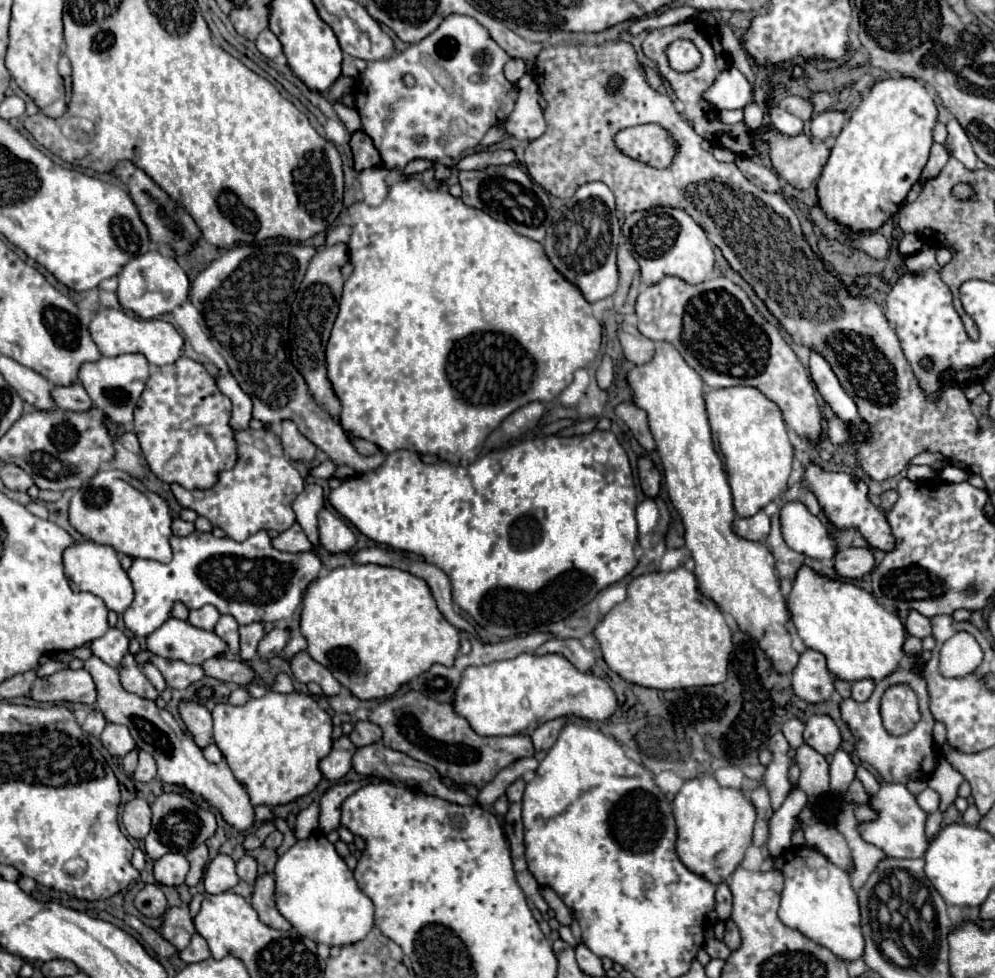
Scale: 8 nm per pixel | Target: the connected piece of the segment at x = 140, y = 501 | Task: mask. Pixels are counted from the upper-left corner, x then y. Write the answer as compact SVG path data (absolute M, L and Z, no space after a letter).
M100 470L72 496L70 524L82 536L98 544L108 544L130 558L150 558L164 564L172 560L168 544L168 538L172 536L172 518L168 504L156 492L150 492L140 480L122 470Z

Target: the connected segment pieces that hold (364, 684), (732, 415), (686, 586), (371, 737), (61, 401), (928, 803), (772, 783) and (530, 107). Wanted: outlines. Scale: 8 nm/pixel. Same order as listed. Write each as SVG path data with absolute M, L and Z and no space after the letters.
M378 564L340 566L312 580L302 598L300 632L308 640L312 660L326 666L360 700L390 696L402 684L424 674L432 664L454 664L456 652L460 650L460 632L438 610L430 586L410 572Z
M748 386L710 390L704 400L715 450L724 456L734 510L744 518L754 516L786 490L786 480L792 472L794 448L788 440L782 414L762 392Z
M676 568L670 572L650 572L634 578L628 584L626 600L616 604L594 628L592 636L600 644L600 652L606 664L622 676L626 682L656 688L656 690L676 690L690 686L722 684L728 672L728 658L732 652L732 632L720 612L720 608L698 590L698 580L686 568Z
M356 722L350 740L354 746L368 746L382 738L382 730L372 722Z
M82 384L54 386L52 388L52 398L58 404L58 408L70 410L70 412L88 412L94 406Z
M926 788L926 790L918 796L918 800L922 802L922 804L920 804L922 808L926 808L926 810L938 810L938 796L936 796L934 790Z
M776 732L770 738L768 750L772 752L772 762L766 766L762 782L770 792L770 800L772 800L774 810L778 810L782 806L782 802L786 800L786 796L792 790L792 782L788 778L788 768L794 764L794 760L788 756L788 748L790 746L788 746L782 732Z
M524 76L518 82L518 100L514 104L514 110L504 122L504 130L512 134L518 140L536 140L546 130L546 120L542 114L542 108L538 104L540 92L534 84L532 76Z

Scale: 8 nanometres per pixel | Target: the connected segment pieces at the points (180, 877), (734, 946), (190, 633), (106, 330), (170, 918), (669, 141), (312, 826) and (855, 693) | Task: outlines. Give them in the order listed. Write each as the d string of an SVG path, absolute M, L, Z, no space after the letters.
M166 854L154 864L154 878L164 886L180 886L188 874L188 860L182 854Z
M726 920L726 932L724 932L724 944L734 952L740 948L740 932L738 926L732 920Z
M168 618L158 630L154 630L146 638L146 648L162 658L182 660L186 664L202 664L228 650L226 642L214 632L194 628L178 618Z
M114 308L94 312L88 328L90 328L92 340L96 342L102 356L118 356L118 354L140 352L154 366L174 364L180 358L182 346L184 346L184 338L178 334L178 330L170 322L164 322L164 320L136 320L136 318L126 316L122 310L114 310Z
M184 904L182 908L172 906L166 910L166 916L162 920L162 924L158 926L158 932L162 938L166 938L176 950L184 950L192 938L194 930L194 922L192 916L188 912L188 906Z
M658 124L624 128L614 136L616 148L652 168L668 168L678 152L676 140Z
M312 802L308 808L304 808L298 814L294 834L298 840L302 840L302 838L308 838L310 834L314 834L316 830L318 830L318 802Z
M858 680L858 682L852 682L852 700L856 702L866 702L870 698L874 690L874 682L872 680Z

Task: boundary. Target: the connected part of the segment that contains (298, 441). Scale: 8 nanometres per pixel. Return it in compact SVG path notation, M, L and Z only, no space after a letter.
M284 420L280 424L280 442L282 442L282 448L284 448L284 454L290 458L290 460L296 460L296 462L310 462L314 458L314 452L316 452L316 446L304 436L300 434L298 426L290 420Z

